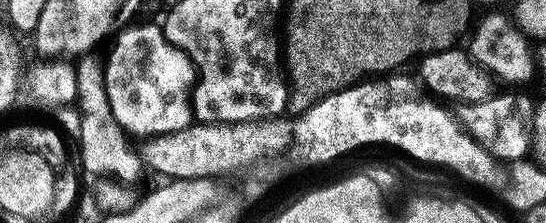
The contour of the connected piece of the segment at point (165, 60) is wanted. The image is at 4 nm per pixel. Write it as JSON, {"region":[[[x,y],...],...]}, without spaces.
{"region":[[[136,25],[117,33],[119,36],[105,59],[104,83],[111,111],[125,133],[132,136],[181,130],[191,125],[194,118],[191,91],[195,85],[195,66],[188,55],[169,41],[161,25]]]}

